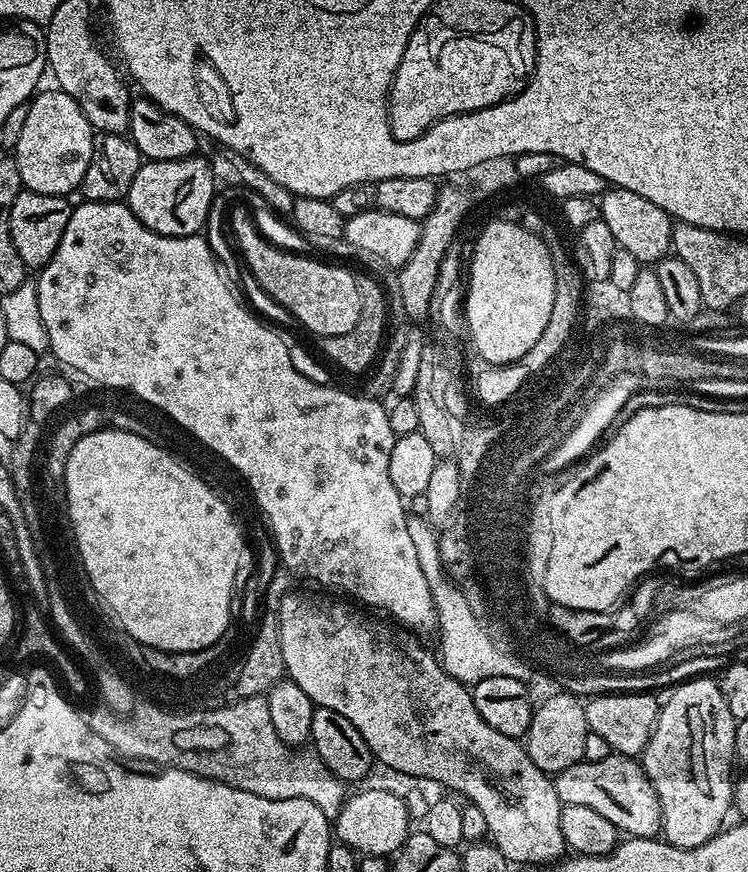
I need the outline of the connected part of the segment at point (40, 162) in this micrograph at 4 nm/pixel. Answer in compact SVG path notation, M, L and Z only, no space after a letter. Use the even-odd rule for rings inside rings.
M59 90L44 91L37 91L33 95L26 110L26 122L15 133L14 159L18 162L18 174L22 174L22 182L27 191L67 197L68 192L75 193L81 182L84 181L86 166L90 166L94 130L86 118L86 114L82 114L78 102L74 102L74 98L70 98L70 94Z

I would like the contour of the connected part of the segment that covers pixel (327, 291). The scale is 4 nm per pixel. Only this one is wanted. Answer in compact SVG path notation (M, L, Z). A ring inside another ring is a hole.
M233 207L231 216L232 232L236 235L235 247L243 263L248 263L257 286L274 303L281 304L302 327L309 328L316 338L346 334L346 330L354 330L354 322L358 322L360 313L360 291L353 273L348 273L336 264L311 260L308 254L285 251L281 245L267 240L259 232L247 207Z

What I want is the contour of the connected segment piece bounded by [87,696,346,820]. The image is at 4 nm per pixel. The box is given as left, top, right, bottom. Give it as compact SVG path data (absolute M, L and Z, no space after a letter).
M245 696L236 703L229 703L221 712L215 712L215 715L167 716L163 712L147 708L139 711L139 715L129 721L115 720L115 716L109 716L109 712L100 711L93 717L88 716L87 722L94 734L98 734L98 738L106 738L106 742L110 742L110 746L114 746L121 757L181 768L241 788L250 794L258 794L262 798L306 798L314 802L314 806L318 806L318 810L322 810L322 814L326 814L329 820L337 817L346 799L345 781L339 780L321 762L315 751L297 750L280 741L274 730L274 722L270 722L268 701L264 696Z

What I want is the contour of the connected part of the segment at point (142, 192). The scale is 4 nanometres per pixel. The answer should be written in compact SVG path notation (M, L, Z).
M197 154L170 162L149 160L141 163L138 174L134 174L134 182L130 182L126 197L128 209L147 228L163 236L195 236L203 233L218 185L212 177L211 166L202 156Z

